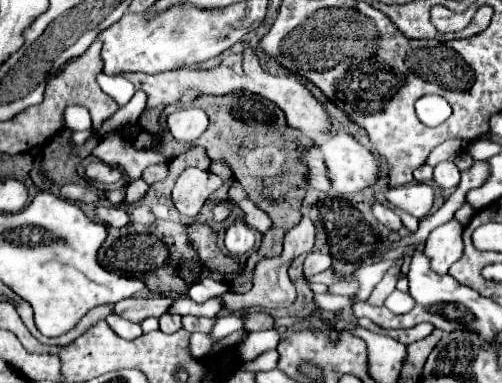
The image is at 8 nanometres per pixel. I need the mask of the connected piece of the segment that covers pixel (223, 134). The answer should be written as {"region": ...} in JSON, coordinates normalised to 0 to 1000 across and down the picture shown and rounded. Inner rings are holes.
{"region":[[[454,243],[442,253],[406,248],[398,274],[406,274],[406,290],[418,305],[418,332],[398,358],[398,379],[410,389],[414,410],[422,420],[446,420],[466,462],[478,473],[486,499],[494,504],[494,520],[538,561],[542,598],[534,598],[522,614],[518,650],[494,671],[490,697],[474,718],[474,739],[458,739],[458,755],[466,765],[490,765],[502,755],[502,708],[514,676],[522,671],[554,671],[562,661],[562,619],[598,577],[598,525],[606,509],[606,436],[594,420],[598,415],[598,373],[602,394],[618,384],[618,368],[610,368],[594,342],[578,337],[570,326],[566,295],[534,258],[502,243]]]}

